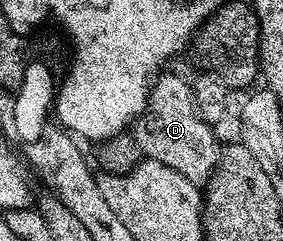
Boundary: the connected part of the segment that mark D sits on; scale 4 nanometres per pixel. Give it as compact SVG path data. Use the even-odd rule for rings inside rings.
M174 76L161 77L162 85L155 87L146 101L146 111L133 125L132 135L143 157L172 166L176 174L184 174L193 184L205 185L215 173L218 165L220 141L210 129L211 121L198 111L193 91L186 90L183 96L174 96L178 92L178 80Z

